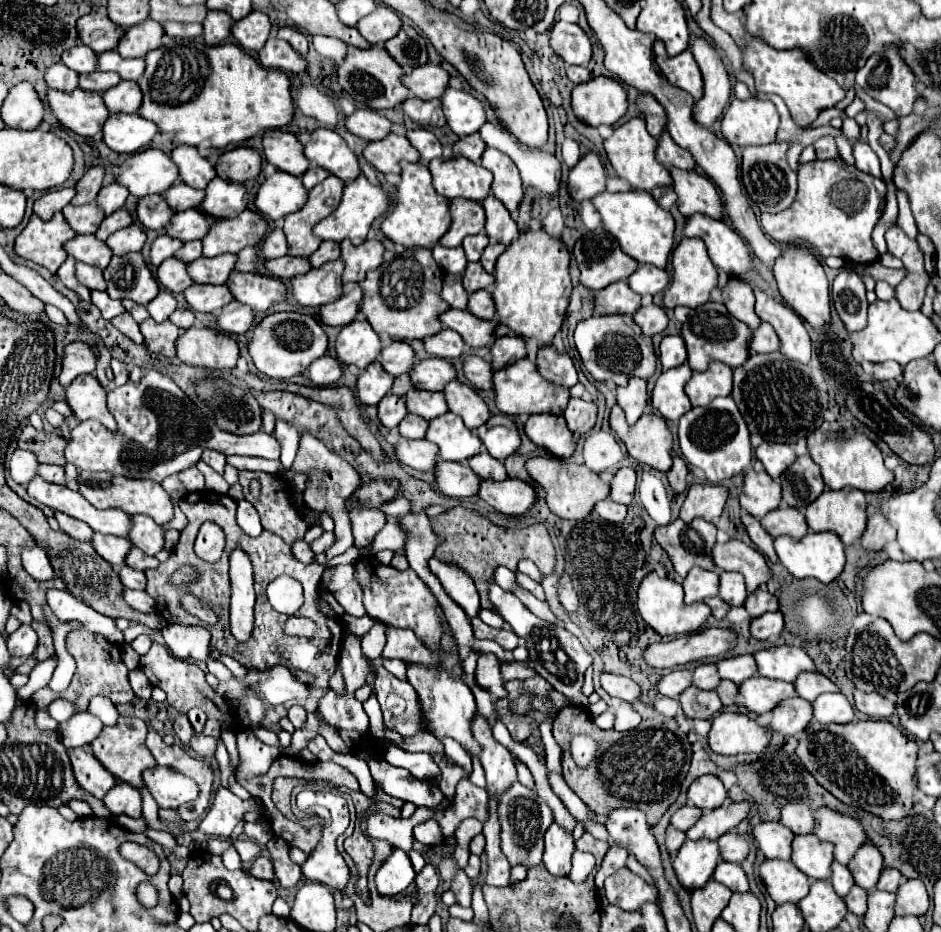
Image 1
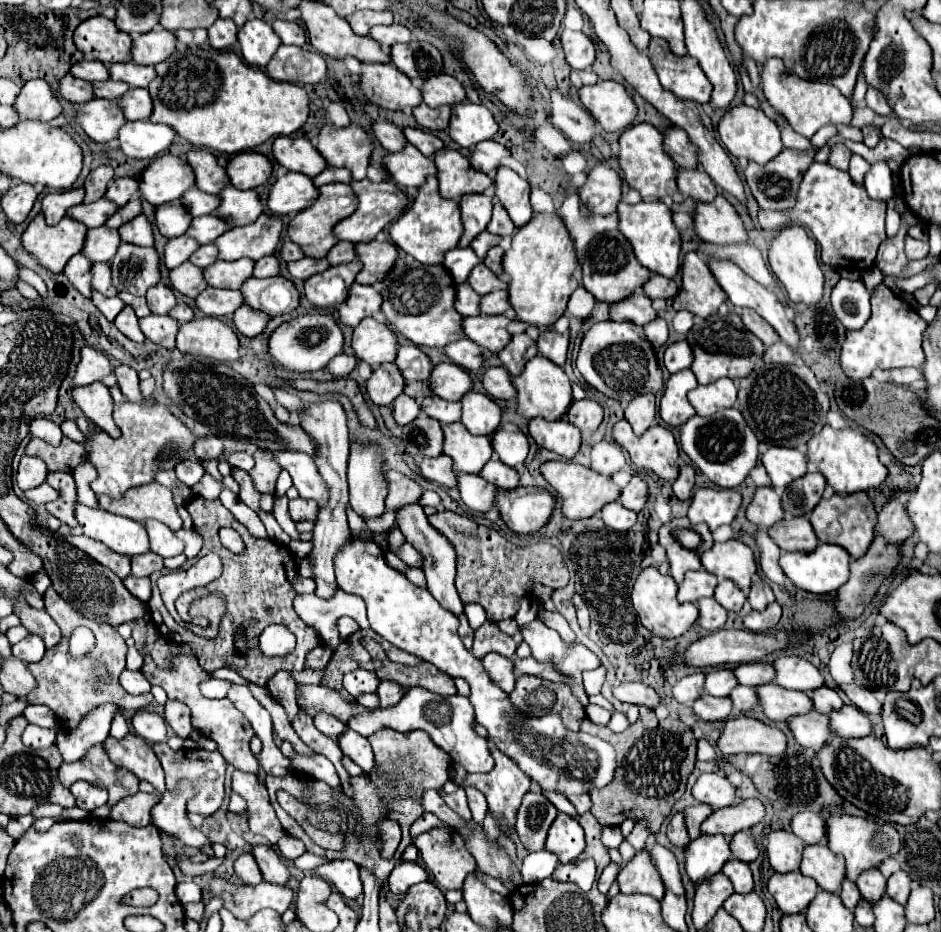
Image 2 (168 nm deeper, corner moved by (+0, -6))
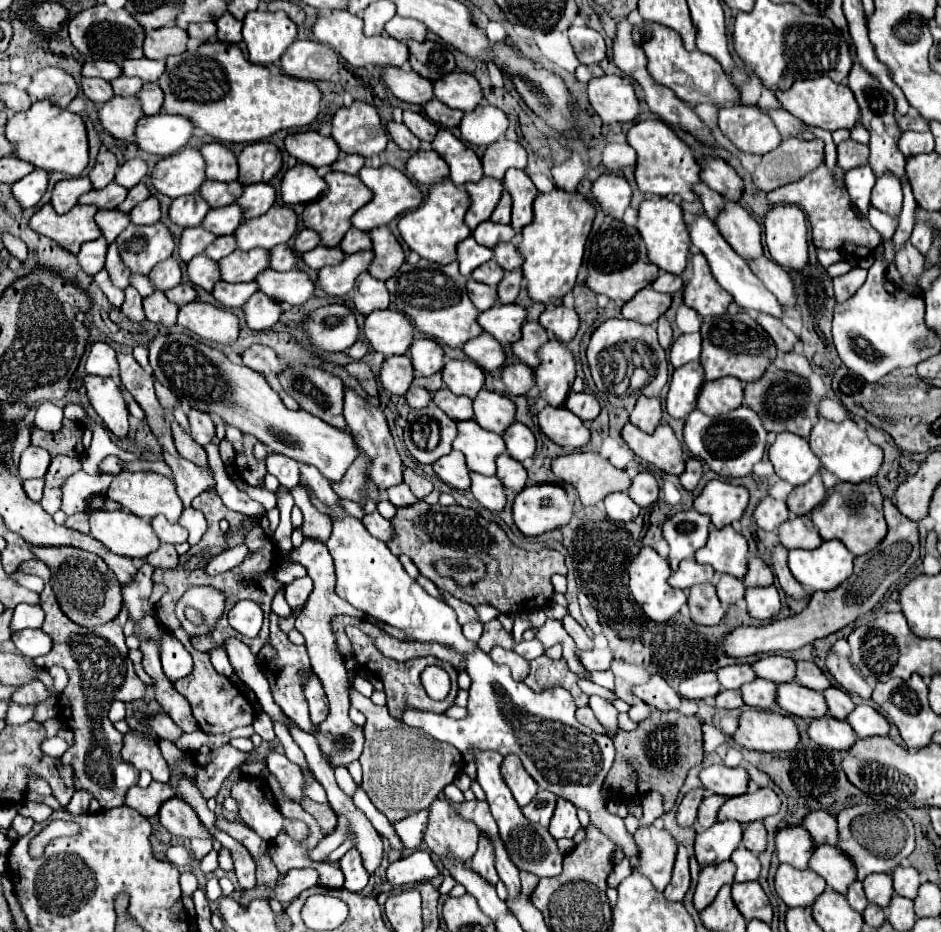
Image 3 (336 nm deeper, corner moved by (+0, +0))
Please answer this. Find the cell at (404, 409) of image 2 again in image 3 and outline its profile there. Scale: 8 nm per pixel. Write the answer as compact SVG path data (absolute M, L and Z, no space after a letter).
M412 384L410 390L408 390L408 394L406 394L406 400L408 400L410 408L424 408L430 402L430 394L428 394L428 390Z

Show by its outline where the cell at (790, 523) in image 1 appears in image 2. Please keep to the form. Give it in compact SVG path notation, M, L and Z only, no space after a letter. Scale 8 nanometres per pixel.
M800 516L776 522L768 534L784 552L812 552L818 546L810 520Z

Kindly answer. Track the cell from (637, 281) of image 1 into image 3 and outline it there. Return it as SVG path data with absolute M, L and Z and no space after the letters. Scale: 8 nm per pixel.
M660 272L658 278L656 278L656 282L652 282L652 288L656 292L668 292L668 294L678 292L682 286L684 286L684 280L680 276L668 274L668 272Z

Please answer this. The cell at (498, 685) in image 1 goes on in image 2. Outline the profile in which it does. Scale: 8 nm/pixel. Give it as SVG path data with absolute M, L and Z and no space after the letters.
M486 654L482 658L482 664L486 668L486 672L496 680L496 684L500 688L504 688L504 692L512 692L514 684L516 684L516 676L514 676L514 662L502 654Z

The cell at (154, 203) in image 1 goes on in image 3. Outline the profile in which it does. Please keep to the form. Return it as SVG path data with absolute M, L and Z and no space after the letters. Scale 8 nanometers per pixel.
M190 194L188 198L176 198L170 204L170 220L182 228L200 226L210 206L200 198L200 194Z

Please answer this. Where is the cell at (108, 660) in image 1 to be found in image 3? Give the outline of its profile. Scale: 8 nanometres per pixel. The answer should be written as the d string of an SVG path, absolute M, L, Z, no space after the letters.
M28 560L22 564L24 572L40 576L46 586L40 592L40 608L46 612L42 630L52 638L54 650L34 662L48 670L62 666L68 672L68 686L58 696L58 718L74 732L74 746L60 758L62 764L74 768L74 786L88 790L102 806L102 810L124 804L124 794L136 784L136 770L132 764L122 762L122 734L108 720L108 708L114 700L134 702L146 694L146 684L136 676L132 662L128 660L128 648L124 644L122 628L116 622L108 622L94 630L86 630L74 624L58 606L58 600L50 586L50 570L40 560Z

